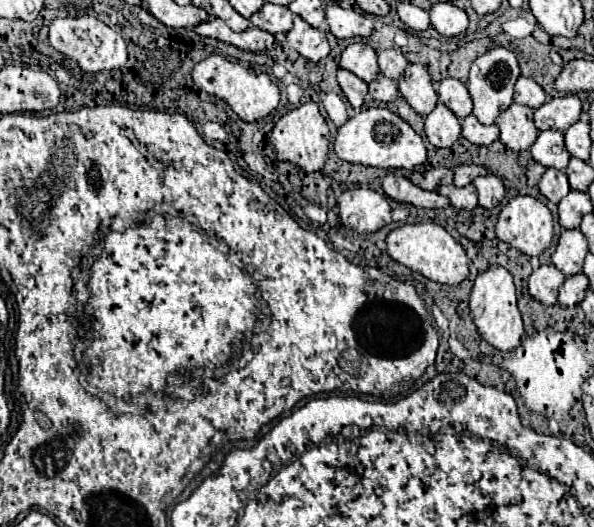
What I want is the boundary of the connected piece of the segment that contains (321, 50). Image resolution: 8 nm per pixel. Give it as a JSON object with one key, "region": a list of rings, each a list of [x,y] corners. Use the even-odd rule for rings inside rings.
{"region":[[[294,16],[294,28],[286,34],[288,46],[310,62],[320,62],[330,54],[330,44],[322,30],[310,28],[300,16]]]}

